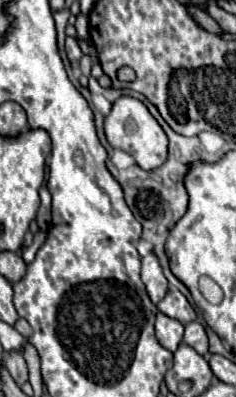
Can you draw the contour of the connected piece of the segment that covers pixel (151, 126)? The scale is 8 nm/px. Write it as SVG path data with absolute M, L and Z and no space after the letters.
M121 96L117 102L113 102L113 108L105 118L105 136L113 148L131 154L143 170L155 170L167 160L167 136L163 128L149 114L147 106L131 96Z

